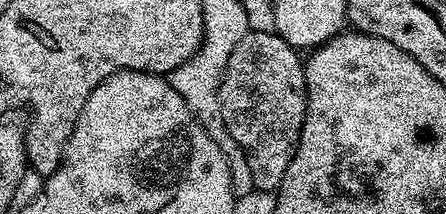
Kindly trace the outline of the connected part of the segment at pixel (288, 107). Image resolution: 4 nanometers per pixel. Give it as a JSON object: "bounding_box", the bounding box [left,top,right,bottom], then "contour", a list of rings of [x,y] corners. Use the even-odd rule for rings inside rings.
{"bounding_box":[220,31,304,194],"contour":[[[250,31],[244,36],[242,43],[234,47],[234,55],[230,55],[230,63],[226,63],[226,71],[220,84],[220,117],[236,148],[244,154],[248,180],[253,190],[275,194],[280,188],[302,131],[304,98],[304,61],[301,54],[291,49],[276,32]]]}

